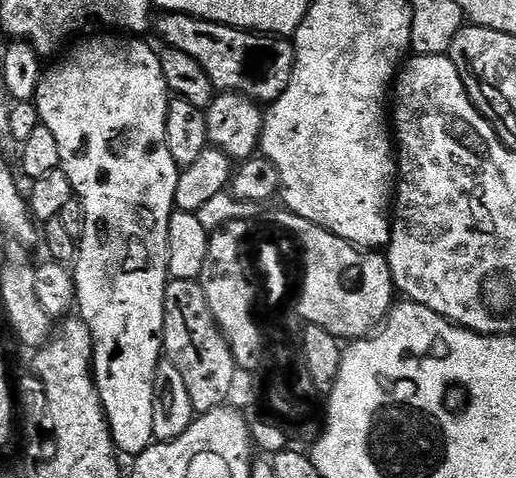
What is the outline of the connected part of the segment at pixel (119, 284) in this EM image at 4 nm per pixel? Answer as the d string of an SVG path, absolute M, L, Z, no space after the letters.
M99 33L96 39L80 38L74 44L71 56L55 68L44 70L39 88L34 97L35 108L39 111L39 122L52 131L57 137L57 150L61 153L61 169L65 177L69 177L71 190L77 196L77 203L83 206L83 239L77 243L77 258L73 264L75 276L75 298L77 315L83 324L91 330L93 348L93 374L99 396L103 402L103 411L107 414L107 423L111 427L111 436L116 448L124 456L139 456L153 442L153 381L157 373L157 365L163 350L163 318L165 317L165 289L169 282L167 273L167 242L169 241L169 221L171 212L175 210L175 194L179 180L180 167L173 161L173 153L169 153L167 144L167 105L169 92L165 85L165 73L161 73L159 51L143 43L139 37L120 37L115 33Z

